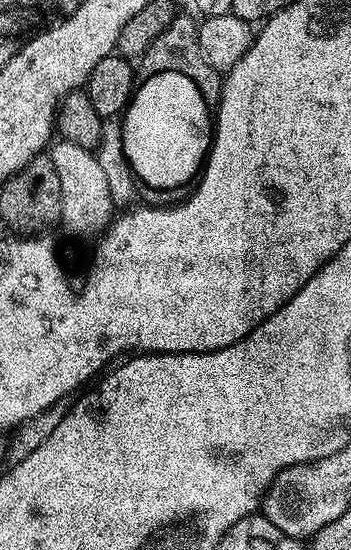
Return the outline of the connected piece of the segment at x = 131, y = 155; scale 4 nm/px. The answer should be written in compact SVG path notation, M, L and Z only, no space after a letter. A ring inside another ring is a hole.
M162 73L145 76L135 88L126 106L121 121L123 149L131 163L137 180L154 189L176 189L199 174L208 152L211 150L214 134L214 117L210 105L205 101L203 88L182 73Z

